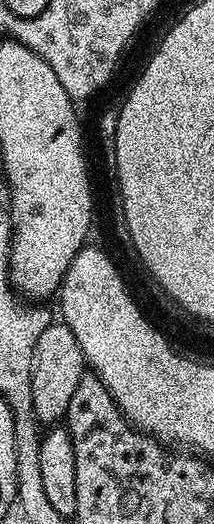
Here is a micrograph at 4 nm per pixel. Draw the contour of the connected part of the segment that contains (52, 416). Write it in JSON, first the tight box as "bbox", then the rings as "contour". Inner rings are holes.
{"bbox":[30,323,86,427],"contour":[[[53,323],[38,335],[38,343],[34,343],[34,363],[30,371],[30,396],[34,399],[34,415],[41,426],[52,427],[56,421],[65,416],[70,407],[70,395],[81,378],[86,375],[86,362],[82,347],[78,347],[78,339],[74,339],[74,331],[63,323]]]}

